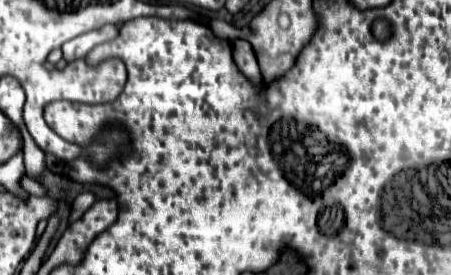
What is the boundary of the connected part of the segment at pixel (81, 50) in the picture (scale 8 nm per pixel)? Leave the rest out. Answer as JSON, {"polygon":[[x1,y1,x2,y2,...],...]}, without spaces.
{"polygon":[[103,26,99,30,93,30,93,32,87,32,87,34,81,34,69,42,65,42,61,46,63,50,63,58,67,62,73,62,73,60,79,60,79,58,85,58,97,44,103,44,103,42,109,42,113,40,113,36,117,34,117,26]]}

